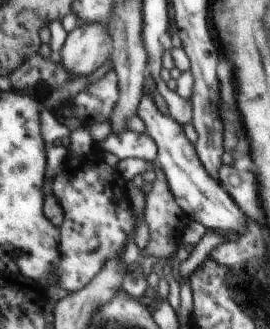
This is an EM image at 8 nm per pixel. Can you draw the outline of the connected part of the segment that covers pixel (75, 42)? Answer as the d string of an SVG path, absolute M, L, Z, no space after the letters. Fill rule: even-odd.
M99 23L79 24L66 35L59 50L59 63L72 78L87 77L105 60L110 59L112 39L109 34Z

